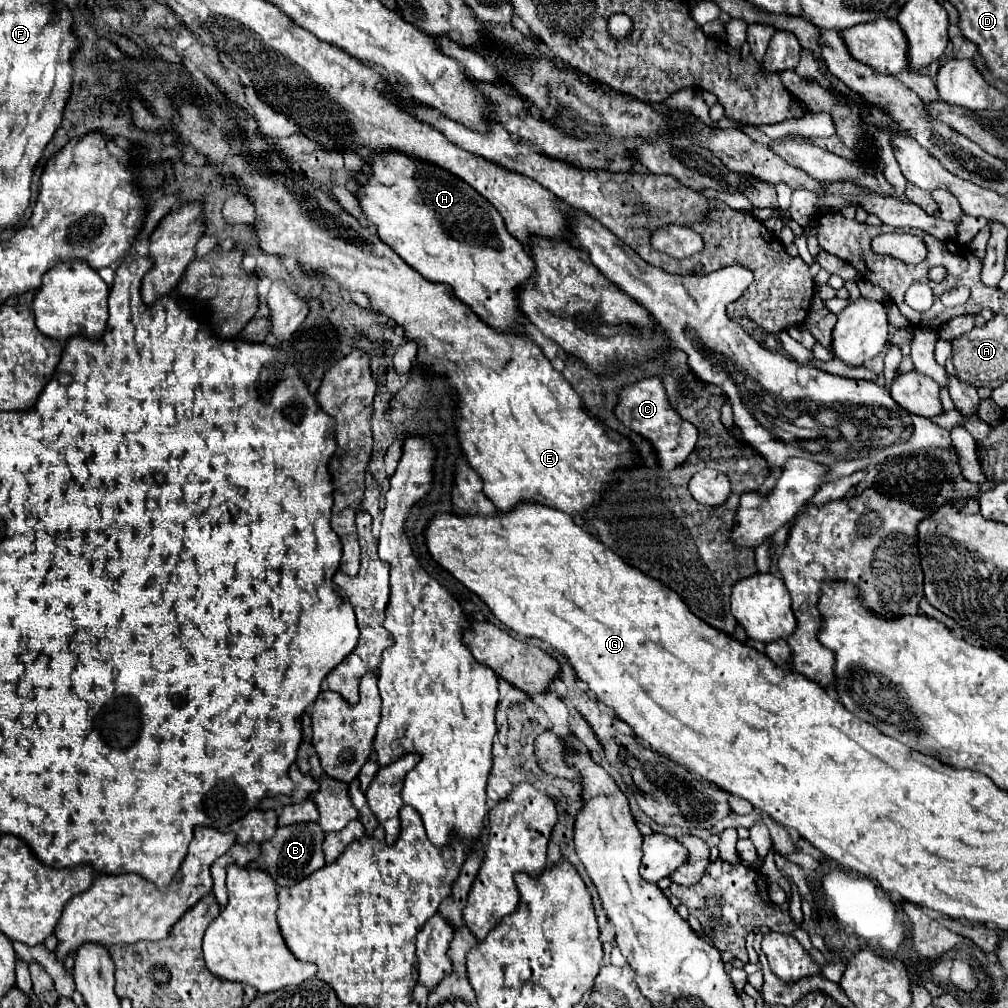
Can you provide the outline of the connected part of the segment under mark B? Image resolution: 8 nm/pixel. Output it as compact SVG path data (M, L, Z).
M300 822L300 824L290 824L284 828L278 828L272 840L266 840L260 844L262 852L260 858L250 862L250 868L260 868L268 872L280 888L294 886L302 878L310 876L312 872L320 870L324 862L324 852L322 852L322 842L326 838L326 832L318 826L318 822Z

